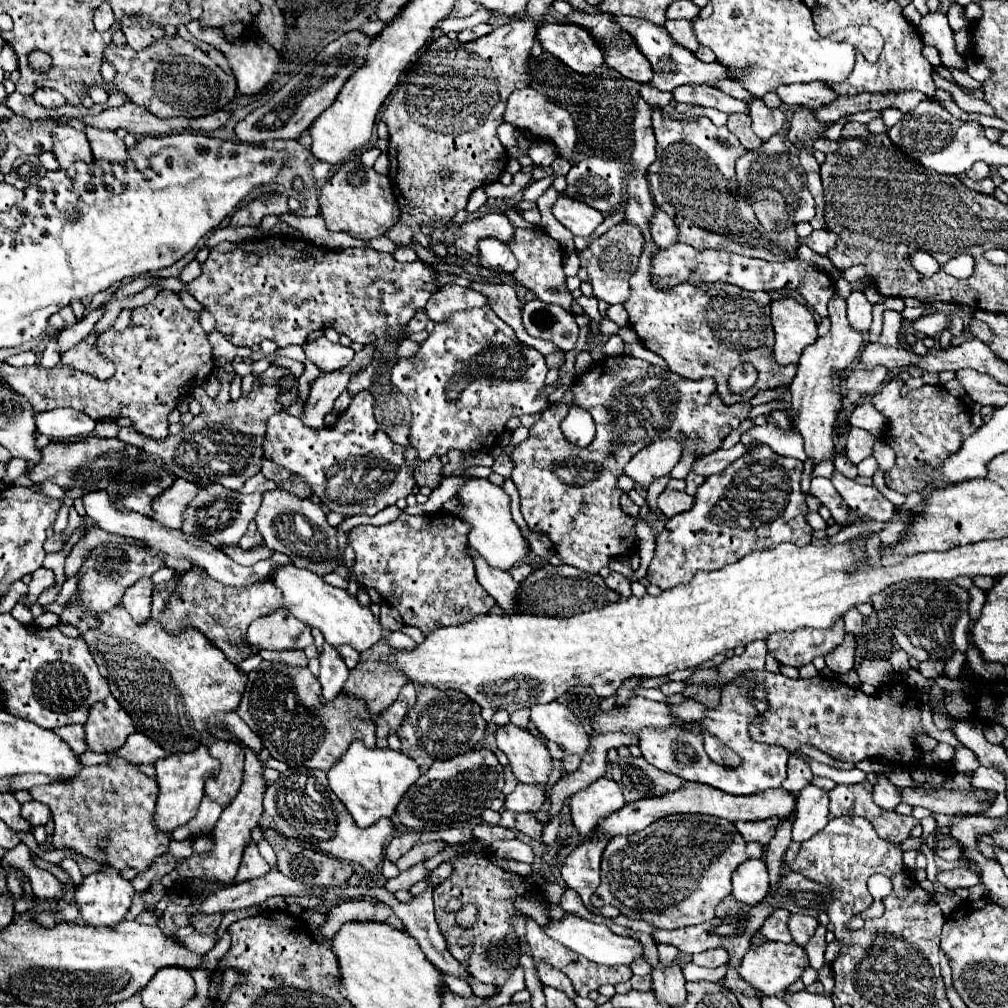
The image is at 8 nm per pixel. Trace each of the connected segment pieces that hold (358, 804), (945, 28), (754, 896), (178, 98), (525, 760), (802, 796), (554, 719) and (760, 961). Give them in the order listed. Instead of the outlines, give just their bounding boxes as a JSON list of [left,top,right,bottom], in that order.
[[326,740,418,828],[918,10,966,70],[732,860,770,904],[104,34,236,118],[496,722,552,784],[792,786,828,842],[530,702,590,758],[738,942,808,996]]

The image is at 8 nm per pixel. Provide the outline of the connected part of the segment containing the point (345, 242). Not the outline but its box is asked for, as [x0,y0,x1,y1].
[280,214,364,248]

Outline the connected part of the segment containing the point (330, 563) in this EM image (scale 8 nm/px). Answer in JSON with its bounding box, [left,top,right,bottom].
[256,490,342,576]

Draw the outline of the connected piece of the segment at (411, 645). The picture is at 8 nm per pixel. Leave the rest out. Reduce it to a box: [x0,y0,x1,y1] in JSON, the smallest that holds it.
[387,631,417,649]

